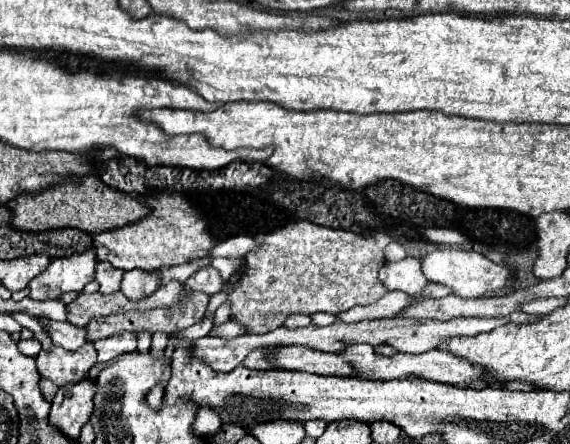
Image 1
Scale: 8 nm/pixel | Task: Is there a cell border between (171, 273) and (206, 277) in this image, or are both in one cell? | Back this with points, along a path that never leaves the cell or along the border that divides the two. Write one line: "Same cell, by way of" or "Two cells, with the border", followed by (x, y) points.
Two cells, with the border (185, 285), (185, 282), (189, 279), (189, 276), (195, 274), (197, 270), (200, 270), (201, 268), (206, 268), (207, 266), (211, 265)

